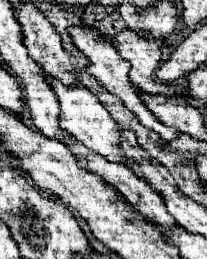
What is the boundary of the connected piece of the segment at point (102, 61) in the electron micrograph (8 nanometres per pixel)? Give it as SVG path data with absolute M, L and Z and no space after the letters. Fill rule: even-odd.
M71 27L69 33L71 33L75 45L79 47L79 51L91 61L91 65L87 67L87 73L93 75L109 93L117 95L117 97L125 103L125 107L127 107L129 111L133 111L133 113L139 117L139 121L141 121L145 127L153 129L165 143L169 143L169 141L173 141L173 139L177 139L177 137L181 135L181 131L163 125L155 115L151 115L151 111L147 109L147 105L141 101L139 87L135 87L135 85L129 81L129 77L127 77L127 75L129 75L129 63L127 63L125 59L121 59L121 55L115 51L115 47L113 47L109 41L105 41L105 39L101 39L101 37L93 37L93 31L87 31L85 27Z

